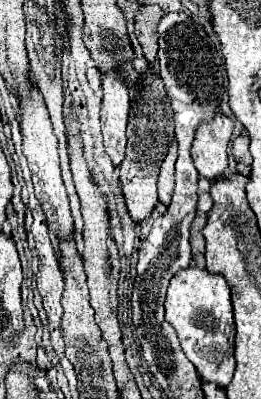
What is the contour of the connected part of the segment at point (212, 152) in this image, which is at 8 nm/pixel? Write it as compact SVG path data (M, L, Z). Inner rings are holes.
M221 111L215 113L211 121L205 121L197 127L195 139L191 145L191 157L199 175L209 181L219 179L227 169L227 145L231 141L233 121Z

